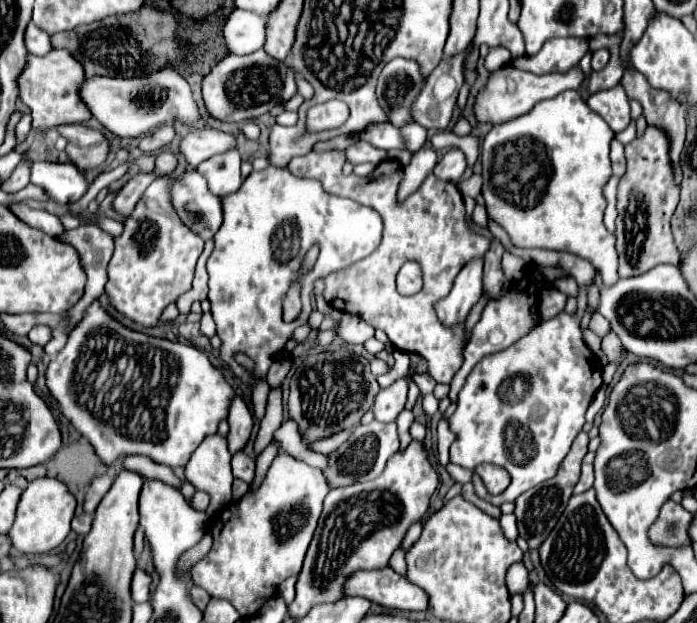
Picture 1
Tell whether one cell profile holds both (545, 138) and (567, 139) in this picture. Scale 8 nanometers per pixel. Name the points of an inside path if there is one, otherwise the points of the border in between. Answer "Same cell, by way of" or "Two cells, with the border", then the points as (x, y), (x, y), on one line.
Same cell, by way of (556, 138)

